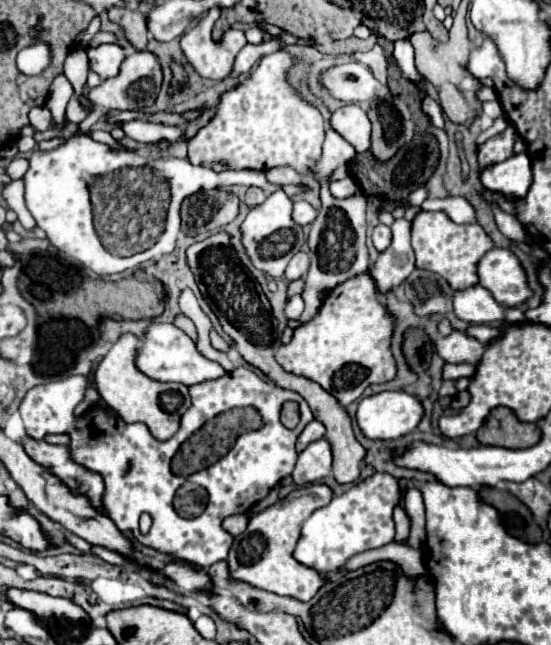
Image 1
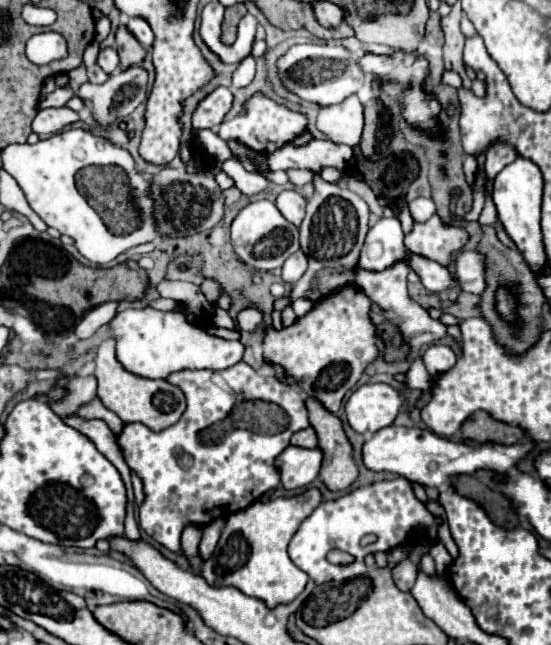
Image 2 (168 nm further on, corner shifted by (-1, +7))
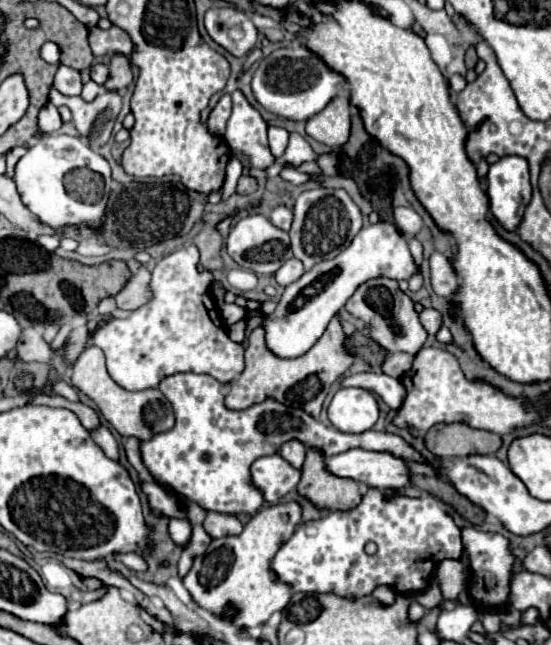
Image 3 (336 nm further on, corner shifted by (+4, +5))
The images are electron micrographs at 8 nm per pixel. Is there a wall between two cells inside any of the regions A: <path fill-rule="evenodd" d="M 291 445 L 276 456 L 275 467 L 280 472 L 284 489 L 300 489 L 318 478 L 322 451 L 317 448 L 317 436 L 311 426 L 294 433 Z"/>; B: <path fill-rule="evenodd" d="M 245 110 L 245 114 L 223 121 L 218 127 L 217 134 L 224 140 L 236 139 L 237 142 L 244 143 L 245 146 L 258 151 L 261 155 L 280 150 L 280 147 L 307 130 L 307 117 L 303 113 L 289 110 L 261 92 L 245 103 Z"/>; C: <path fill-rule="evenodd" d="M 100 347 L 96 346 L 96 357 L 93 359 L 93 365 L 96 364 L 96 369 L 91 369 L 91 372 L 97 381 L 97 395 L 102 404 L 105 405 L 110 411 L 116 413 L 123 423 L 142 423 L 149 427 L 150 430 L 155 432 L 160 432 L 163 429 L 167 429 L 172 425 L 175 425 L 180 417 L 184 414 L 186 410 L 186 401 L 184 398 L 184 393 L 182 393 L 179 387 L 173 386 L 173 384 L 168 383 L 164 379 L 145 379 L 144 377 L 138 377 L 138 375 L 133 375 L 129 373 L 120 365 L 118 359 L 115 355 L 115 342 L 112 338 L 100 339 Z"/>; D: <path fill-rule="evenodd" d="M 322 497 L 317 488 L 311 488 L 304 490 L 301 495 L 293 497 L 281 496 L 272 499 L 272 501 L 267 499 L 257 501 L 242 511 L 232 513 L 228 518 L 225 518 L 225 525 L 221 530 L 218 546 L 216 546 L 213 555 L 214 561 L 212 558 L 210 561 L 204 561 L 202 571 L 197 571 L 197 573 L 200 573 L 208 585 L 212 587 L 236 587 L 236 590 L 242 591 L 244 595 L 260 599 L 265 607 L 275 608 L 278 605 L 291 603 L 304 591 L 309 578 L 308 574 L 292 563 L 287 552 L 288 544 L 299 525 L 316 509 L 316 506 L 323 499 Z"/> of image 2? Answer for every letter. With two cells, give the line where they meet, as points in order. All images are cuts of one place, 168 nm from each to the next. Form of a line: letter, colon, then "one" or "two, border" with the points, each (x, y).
A: two, border (291, 445), (304, 448), (316, 448)
B: one
C: one
D: one

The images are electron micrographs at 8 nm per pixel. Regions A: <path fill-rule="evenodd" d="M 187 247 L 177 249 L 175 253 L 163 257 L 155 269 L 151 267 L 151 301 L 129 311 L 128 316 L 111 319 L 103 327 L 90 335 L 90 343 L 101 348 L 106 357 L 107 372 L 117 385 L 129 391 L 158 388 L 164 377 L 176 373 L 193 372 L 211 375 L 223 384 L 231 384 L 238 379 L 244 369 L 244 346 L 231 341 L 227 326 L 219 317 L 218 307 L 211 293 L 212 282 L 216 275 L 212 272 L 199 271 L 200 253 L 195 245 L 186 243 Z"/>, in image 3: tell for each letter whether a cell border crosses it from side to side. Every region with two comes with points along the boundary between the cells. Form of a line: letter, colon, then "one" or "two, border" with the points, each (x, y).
A: one

